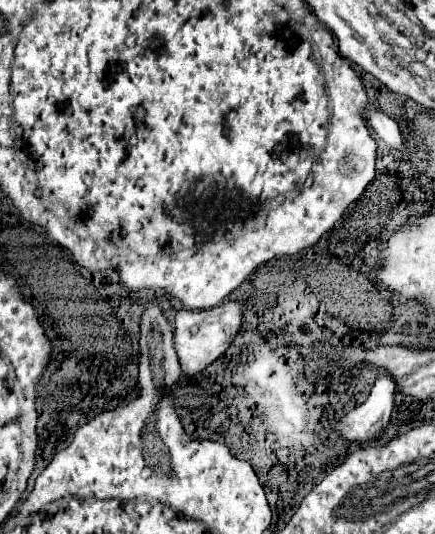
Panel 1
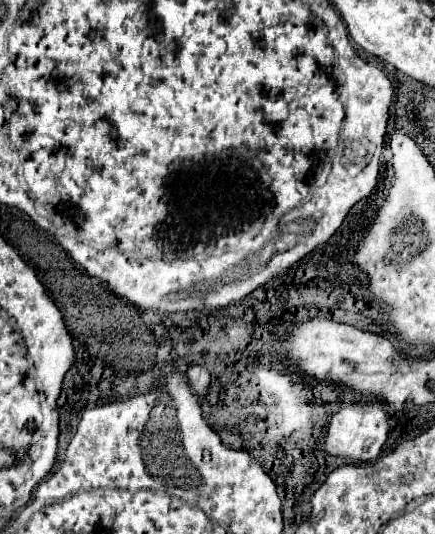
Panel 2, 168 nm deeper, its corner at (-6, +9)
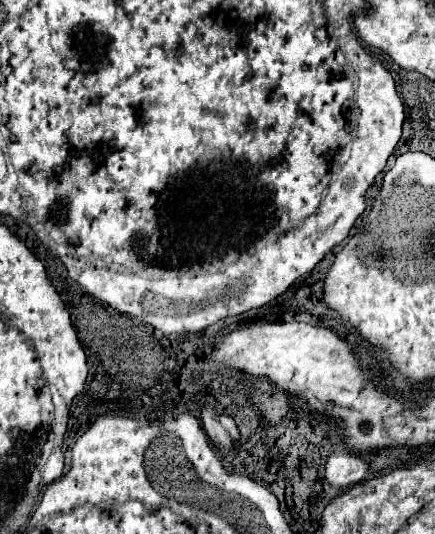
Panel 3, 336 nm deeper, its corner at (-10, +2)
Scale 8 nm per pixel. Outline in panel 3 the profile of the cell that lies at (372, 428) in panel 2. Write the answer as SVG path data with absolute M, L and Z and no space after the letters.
M345 448L335 450L329 460L327 460L327 472L325 472L325 480L337 488L337 490L345 490L349 486L355 486L363 480L365 472L367 472L367 462L351 452L347 452Z

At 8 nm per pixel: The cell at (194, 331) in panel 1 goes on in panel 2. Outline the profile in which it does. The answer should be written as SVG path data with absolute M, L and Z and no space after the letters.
M193 365L193 367L187 369L187 377L189 377L191 389L197 395L205 395L207 385L209 385L209 371L207 371L207 367L205 365Z

